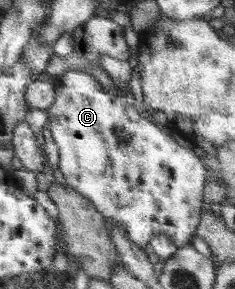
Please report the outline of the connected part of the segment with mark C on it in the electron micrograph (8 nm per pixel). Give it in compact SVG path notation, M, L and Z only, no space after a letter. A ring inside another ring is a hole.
M82 70L65 71L60 77L56 78L55 89L55 101L48 107L47 112L50 117L50 132L59 149L59 168L64 175L66 186L78 192L78 194L91 199L95 205L95 209L104 216L104 219L108 219L110 223L114 223L133 242L132 244L136 244L138 248L142 248L147 253L149 253L150 242L159 234L168 235L173 244L178 246L178 248L189 245L190 240L193 240L192 234L194 234L194 230L198 226L198 218L201 218L198 208L202 208L200 206L202 204L202 188L207 186L208 170L191 147L180 141L176 135L163 133L150 119L140 116L136 112L136 109L132 105L129 105L121 96L115 97L114 94L106 92L106 90L102 89L102 85L95 77Z

